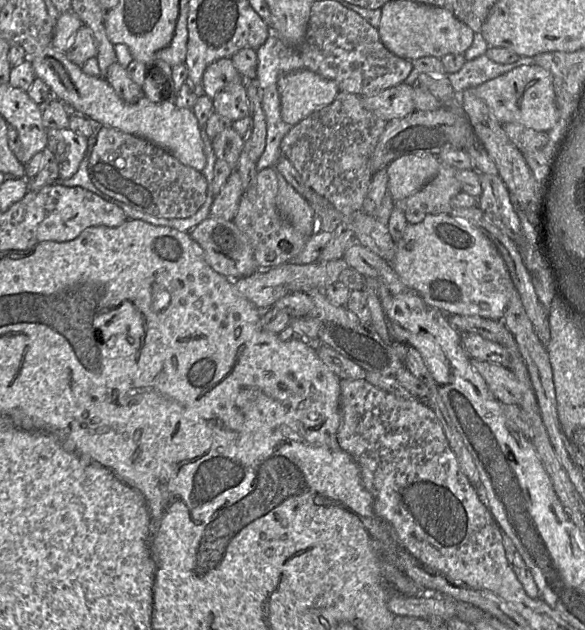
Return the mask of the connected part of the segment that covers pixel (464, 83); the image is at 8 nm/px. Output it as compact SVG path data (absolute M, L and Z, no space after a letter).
M484 54L466 61L460 70L452 74L447 74L447 77L454 92L460 94L466 89L475 88L516 67L532 64L535 64L534 57L522 56L516 62L500 64L492 61Z

